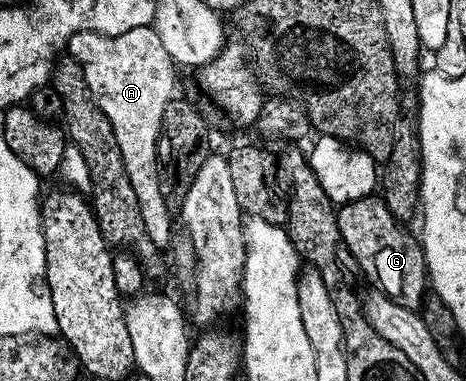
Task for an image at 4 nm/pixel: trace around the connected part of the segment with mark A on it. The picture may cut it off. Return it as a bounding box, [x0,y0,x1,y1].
[66,26,177,248]

